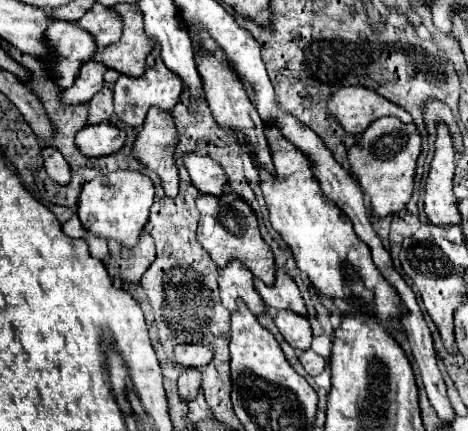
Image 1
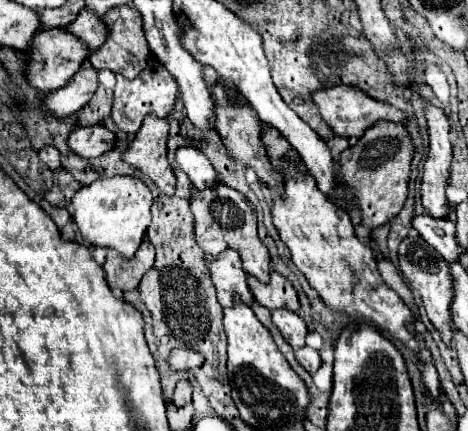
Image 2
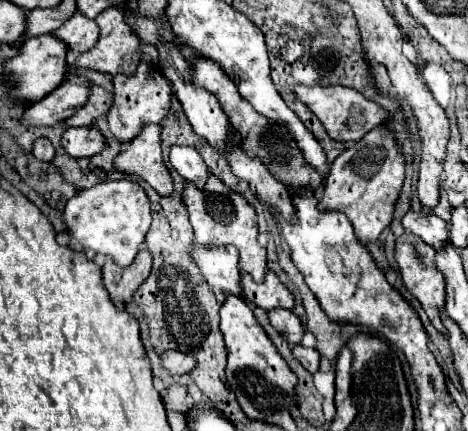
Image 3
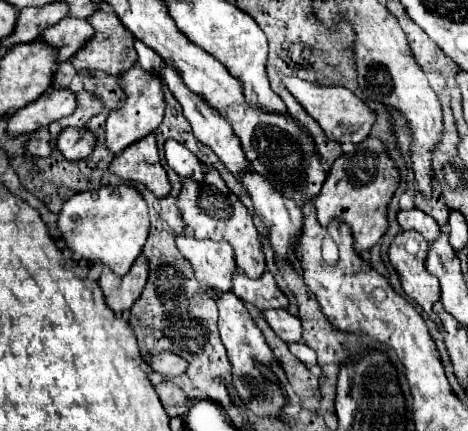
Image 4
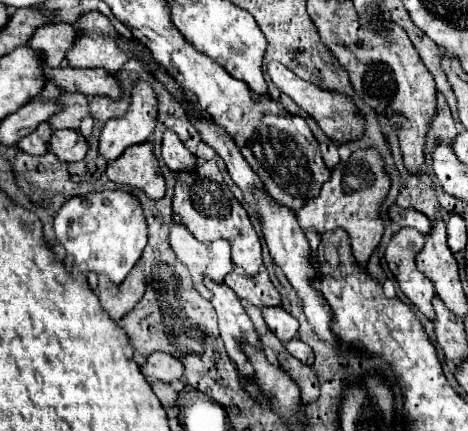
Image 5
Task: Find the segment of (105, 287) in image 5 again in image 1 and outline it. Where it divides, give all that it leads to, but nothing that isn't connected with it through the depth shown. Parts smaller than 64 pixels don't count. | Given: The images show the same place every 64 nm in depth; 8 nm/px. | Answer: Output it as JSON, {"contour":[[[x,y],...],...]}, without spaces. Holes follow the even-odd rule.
{"contour":[[[148,232],[140,234],[140,240],[134,248],[124,248],[116,244],[116,240],[110,240],[108,248],[110,248],[108,272],[110,276],[118,274],[118,278],[124,282],[138,282],[156,256],[154,240]]]}

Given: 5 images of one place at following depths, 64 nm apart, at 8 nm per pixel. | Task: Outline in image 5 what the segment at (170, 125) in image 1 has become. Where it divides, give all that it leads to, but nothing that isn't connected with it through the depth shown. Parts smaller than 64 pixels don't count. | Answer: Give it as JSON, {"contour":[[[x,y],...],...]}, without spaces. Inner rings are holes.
{"contour":[[[152,140],[124,150],[124,156],[118,156],[112,164],[108,164],[106,174],[112,182],[140,188],[154,200],[166,194],[166,182],[154,156]]]}

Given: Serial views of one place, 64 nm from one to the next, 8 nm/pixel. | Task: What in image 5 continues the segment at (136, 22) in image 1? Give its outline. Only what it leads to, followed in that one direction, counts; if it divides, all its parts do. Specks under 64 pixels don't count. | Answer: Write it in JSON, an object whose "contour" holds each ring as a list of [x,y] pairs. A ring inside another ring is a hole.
{"contour":[[[86,12],[80,16],[80,28],[82,36],[66,54],[66,62],[72,68],[104,68],[110,74],[120,72],[130,58],[128,52],[116,48],[116,28],[110,18],[100,12]]]}

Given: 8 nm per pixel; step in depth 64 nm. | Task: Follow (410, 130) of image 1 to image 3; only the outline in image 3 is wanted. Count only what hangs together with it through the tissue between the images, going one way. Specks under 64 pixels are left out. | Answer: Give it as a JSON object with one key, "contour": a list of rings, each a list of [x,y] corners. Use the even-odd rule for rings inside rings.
{"contour":[[[388,126],[372,128],[360,142],[346,148],[330,166],[328,182],[320,196],[320,210],[344,212],[360,240],[376,240],[392,222],[394,206],[406,178],[406,158],[400,152],[394,130]]]}

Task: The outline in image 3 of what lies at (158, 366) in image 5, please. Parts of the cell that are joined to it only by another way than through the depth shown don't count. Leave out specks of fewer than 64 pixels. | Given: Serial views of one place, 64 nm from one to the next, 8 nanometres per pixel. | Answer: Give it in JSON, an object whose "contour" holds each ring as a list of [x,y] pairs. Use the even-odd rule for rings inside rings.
{"contour":[[[168,350],[162,354],[162,364],[170,374],[186,374],[192,372],[192,368],[196,368],[196,358],[184,352]]]}

